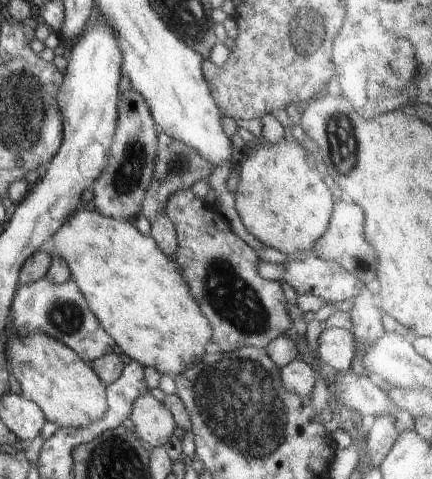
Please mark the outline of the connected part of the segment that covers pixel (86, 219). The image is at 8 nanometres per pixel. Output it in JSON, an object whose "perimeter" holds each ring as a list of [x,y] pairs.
{"perimeter":[[[77,209],[71,215],[70,219],[62,225],[62,228],[54,233],[51,243],[47,247],[51,259],[57,258],[62,261],[70,271],[71,279],[78,287],[80,294],[85,298],[86,304],[97,318],[99,325],[106,331],[106,334],[122,349],[132,360],[138,361],[142,366],[154,367],[161,375],[167,374],[175,379],[180,373],[183,373],[190,365],[198,362],[205,355],[205,345],[210,342],[210,325],[206,321],[206,317],[200,313],[198,305],[194,303],[194,299],[188,293],[188,287],[184,283],[184,279],[180,277],[180,273],[175,265],[173,257],[166,256],[154,242],[154,239],[142,235],[135,224],[129,219],[113,219],[101,215],[97,210],[88,211],[88,209]]]}

